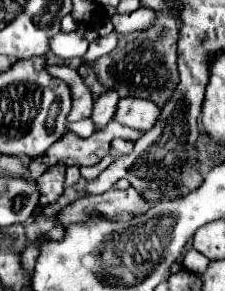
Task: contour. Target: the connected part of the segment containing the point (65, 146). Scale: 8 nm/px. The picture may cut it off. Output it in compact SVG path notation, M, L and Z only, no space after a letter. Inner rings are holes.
M111 121L105 129L95 131L91 137L83 139L73 131L67 131L63 139L57 139L47 155L39 159L29 159L29 173L33 179L39 179L47 167L55 167L55 163L69 163L69 165L97 165L105 155L109 155L111 141L115 137L123 139L139 139L139 131L123 127L121 123Z

